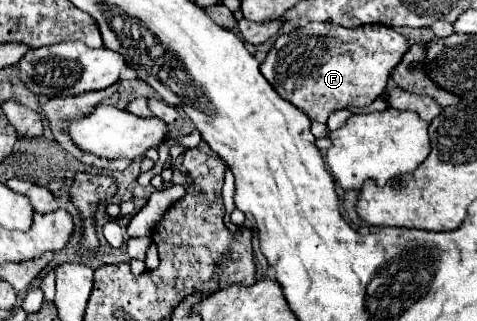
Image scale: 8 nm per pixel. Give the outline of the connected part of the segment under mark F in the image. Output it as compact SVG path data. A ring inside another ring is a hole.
M309 22L275 40L261 64L261 74L281 98L295 100L295 106L301 108L311 122L325 124L335 110L351 106L363 108L383 94L407 46L405 36L383 24L343 28L337 24Z

